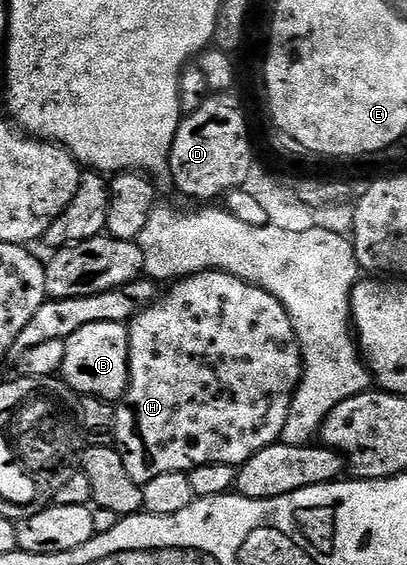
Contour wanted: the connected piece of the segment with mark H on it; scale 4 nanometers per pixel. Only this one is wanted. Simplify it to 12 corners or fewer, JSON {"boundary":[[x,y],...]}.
{"boundary":[[221,270],[127,323],[114,445],[141,484],[279,442],[286,308]]}

